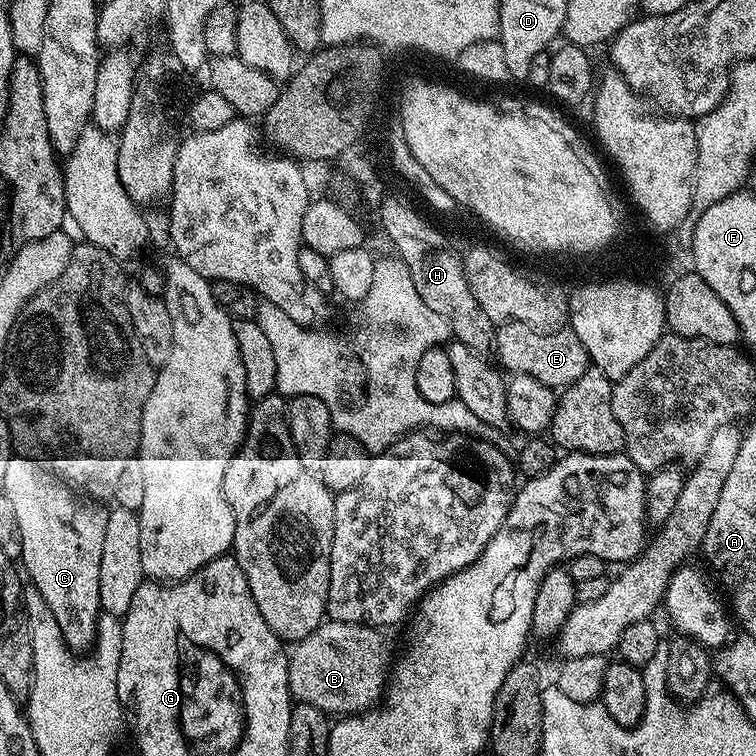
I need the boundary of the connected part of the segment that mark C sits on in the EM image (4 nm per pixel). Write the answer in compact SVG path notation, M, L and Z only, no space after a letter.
M19 454L12 455L12 457L10 458L10 462L6 462L6 482L4 483L4 485L2 485L2 494L6 498L10 498L10 503L12 504L12 507L14 509L14 515L18 517L18 530L22 534L22 550L20 551L19 563L22 565L22 568L23 568L23 564L24 564L25 569L23 568L23 571L26 573L26 576L27 576L26 571L28 571L28 576L30 579L32 579L32 580L29 580L31 582L31 585L33 587L35 587L40 594L42 594L42 598L50 606L50 610L54 614L54 618L56 619L56 621L58 622L58 626L60 627L60 633L62 633L62 635L64 636L64 643L67 644L69 649L72 649L72 650L77 650L76 648L85 648L85 650L91 649L93 647L93 645L95 645L95 643L96 643L96 622L97 622L97 620L100 619L100 617L102 615L102 609L100 606L100 599L98 598L98 590L100 589L100 587L98 586L98 574L102 570L102 538L106 538L106 518L108 517L108 512L105 511L105 509L103 509L103 510L100 509L103 507L101 507L101 505L99 503L89 502L87 499L81 498L79 495L77 495L77 493L75 491L73 491L73 489L71 487L69 487L69 485L67 485L61 481L59 476L54 476L54 475L52 475L51 471L46 470L45 465L43 463L41 463L41 461L32 460L31 458L29 458L29 456L22 456Z

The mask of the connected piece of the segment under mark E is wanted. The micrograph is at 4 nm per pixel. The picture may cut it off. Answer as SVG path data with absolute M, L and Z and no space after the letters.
M509 320L495 329L494 352L495 348L496 356L500 359L499 367L505 373L537 378L553 390L573 384L590 366L586 346L582 346L582 342L578 342L578 338L570 330L539 332L529 324Z

